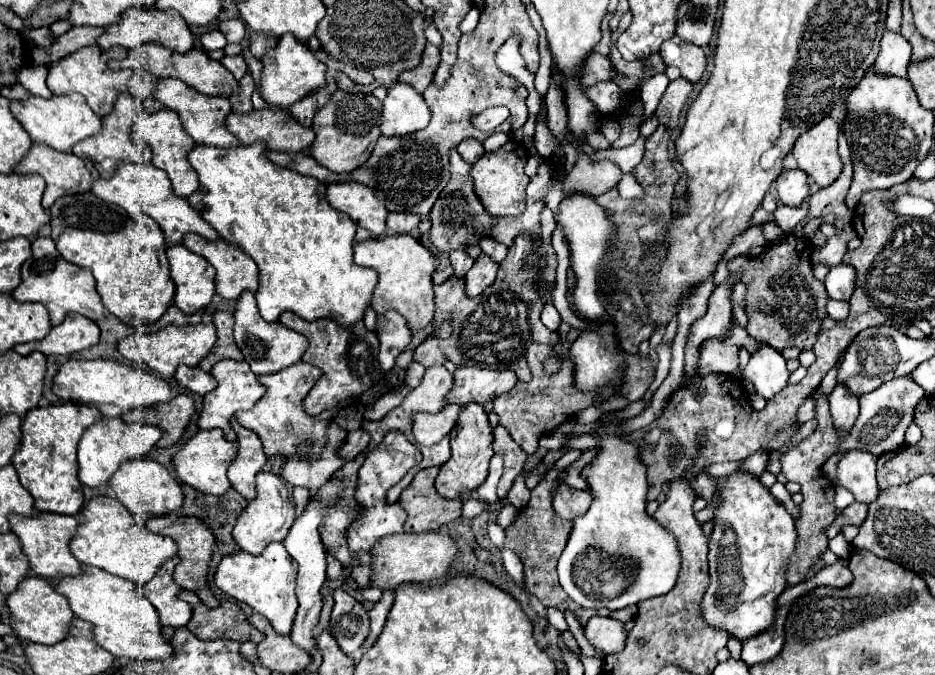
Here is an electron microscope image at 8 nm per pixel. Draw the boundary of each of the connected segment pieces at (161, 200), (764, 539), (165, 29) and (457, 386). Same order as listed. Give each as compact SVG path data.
M122 163L116 173L110 179L96 179L92 183L92 193L96 193L96 197L100 197L102 201L108 203L116 203L122 209L126 209L132 217L136 217L138 213L150 215L160 229L164 231L166 243L180 243L184 233L196 233L208 241L214 241L218 237L218 233L186 203L186 199L176 197L172 193L170 181L166 177L164 171L160 171L154 165L144 165L144 163Z
M736 469L728 477L716 477L718 481L718 507L714 511L712 535L710 535L710 587L704 595L702 609L704 619L720 629L726 629L730 635L740 641L750 639L766 631L774 623L776 599L786 589L786 565L790 555L796 549L796 527L794 519L786 513L784 505L772 497L770 489L762 481L742 469Z
M156 7L152 9L128 9L128 13L124 13L124 17L120 17L120 21L116 25L110 25L102 35L100 35L100 41L98 41L98 47L102 49L110 49L112 45L122 45L126 49L136 49L140 47L142 43L150 43L150 41L156 41L156 43L162 43L178 53L186 53L194 47L194 37L190 33L190 27L184 25L184 19L178 15L178 13L164 13Z
M458 365L454 375L452 393L446 403L466 405L468 401L484 405L486 401L506 393L514 387L516 375L512 371L494 371L494 369L478 369L478 367L462 367Z

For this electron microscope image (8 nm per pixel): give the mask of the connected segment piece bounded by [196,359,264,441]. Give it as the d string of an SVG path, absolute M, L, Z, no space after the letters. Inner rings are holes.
M224 359L218 361L212 367L212 375L218 381L218 387L210 393L204 395L204 403L202 403L202 411L200 417L196 421L196 425L200 429L214 429L220 427L224 431L224 439L226 441L236 441L236 433L230 427L230 417L238 411L238 409L250 409L262 395L264 395L264 385L260 385L256 381L256 375L250 371L246 361L232 361L232 359Z

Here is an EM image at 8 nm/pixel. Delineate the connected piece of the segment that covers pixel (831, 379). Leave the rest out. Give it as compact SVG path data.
M842 351L842 355L840 355L840 359L838 359L838 363L826 373L826 377L822 379L822 391L828 395L828 393L832 393L832 389L834 389L834 385L836 385L836 373L838 373L838 365L840 365L840 361L842 361L842 357L844 357L844 351Z

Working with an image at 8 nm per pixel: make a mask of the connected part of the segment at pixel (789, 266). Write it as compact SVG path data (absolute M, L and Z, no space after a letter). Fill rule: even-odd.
M788 233L780 239L780 243L766 247L766 251L754 259L744 255L728 259L730 275L740 275L740 281L748 287L742 307L748 317L746 331L756 341L766 341L778 351L786 347L804 351L812 349L812 345L816 343L822 319L828 317L828 295L822 281L818 281L812 273L812 247L814 245L806 237ZM760 303L766 303L772 309L772 315L760 313ZM794 325L808 325L808 329L800 329L800 333L788 333L790 329L794 329Z

